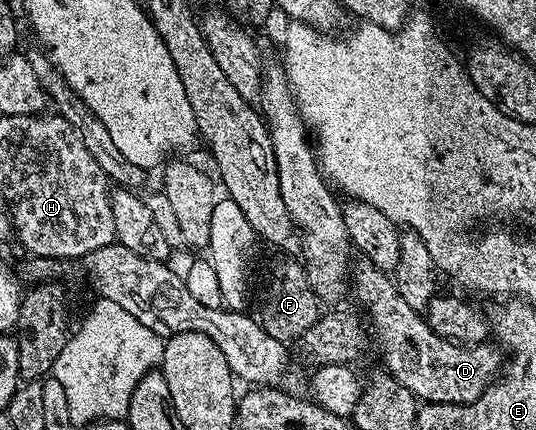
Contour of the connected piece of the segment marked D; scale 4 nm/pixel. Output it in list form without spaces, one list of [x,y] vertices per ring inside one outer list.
[[[372,265],[358,276],[356,300],[366,309],[370,332],[382,352],[383,369],[427,403],[472,404],[495,381],[504,366],[497,346],[461,344],[435,333],[427,319],[398,294],[393,277]]]

